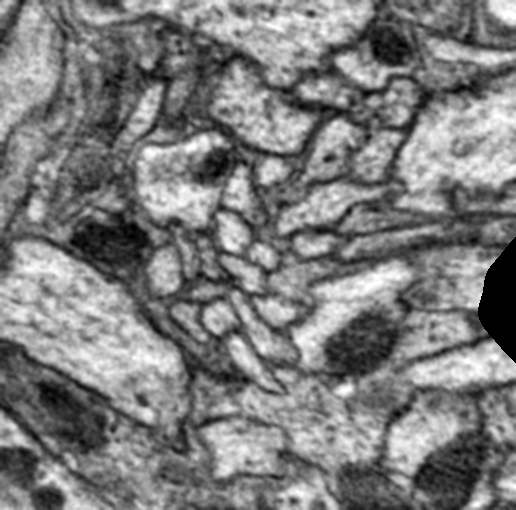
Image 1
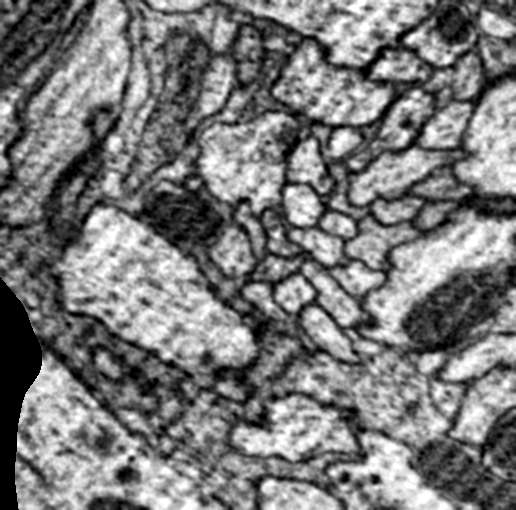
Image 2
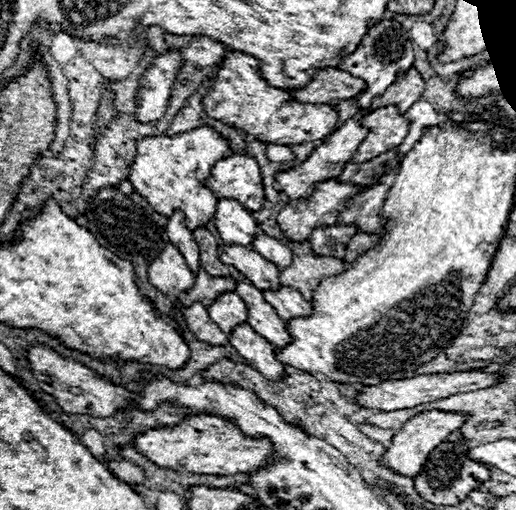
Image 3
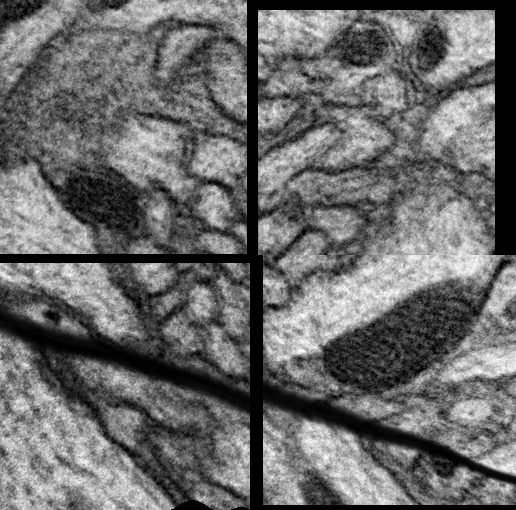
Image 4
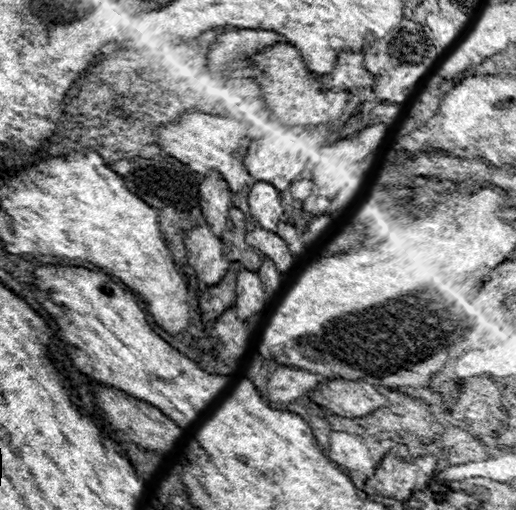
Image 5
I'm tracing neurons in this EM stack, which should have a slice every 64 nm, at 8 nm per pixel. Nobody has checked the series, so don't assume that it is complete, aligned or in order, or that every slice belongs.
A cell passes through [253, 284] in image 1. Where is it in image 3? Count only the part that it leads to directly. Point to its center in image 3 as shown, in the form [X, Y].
[264, 275]

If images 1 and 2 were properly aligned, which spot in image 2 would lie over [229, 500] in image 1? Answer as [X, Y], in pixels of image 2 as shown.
[312, 474]

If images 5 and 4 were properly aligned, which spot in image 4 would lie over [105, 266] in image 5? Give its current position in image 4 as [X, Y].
[48, 290]

